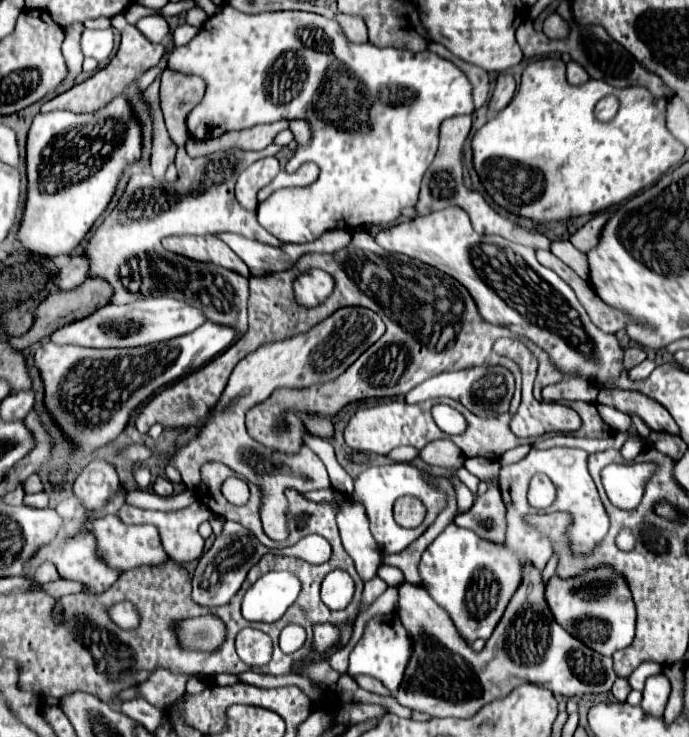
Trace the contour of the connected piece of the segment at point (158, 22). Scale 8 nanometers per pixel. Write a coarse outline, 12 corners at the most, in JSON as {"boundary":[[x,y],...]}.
{"boundary":[[144,17],[136,27],[154,43],[168,35],[164,17]]}

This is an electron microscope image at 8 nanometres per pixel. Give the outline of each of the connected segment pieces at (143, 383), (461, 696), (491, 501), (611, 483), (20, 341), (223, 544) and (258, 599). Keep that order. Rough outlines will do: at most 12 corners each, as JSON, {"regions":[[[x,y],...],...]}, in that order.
{"regions":[[[206,321],[132,349],[46,341],[46,407],[82,459],[130,411],[226,351]],[[542,571],[474,653],[422,587],[398,585],[416,647],[396,701],[470,719],[516,683],[610,691],[612,659],[556,623]],[[490,487],[454,523],[482,539],[504,543],[506,507]],[[654,463],[608,465],[602,485],[620,509],[634,509]],[[100,277],[54,291],[38,305],[36,323],[10,339],[14,349],[108,305],[112,287]],[[226,521],[198,561],[192,601],[228,605],[270,549]],[[292,571],[262,575],[244,595],[248,621],[274,623],[300,593]]]}

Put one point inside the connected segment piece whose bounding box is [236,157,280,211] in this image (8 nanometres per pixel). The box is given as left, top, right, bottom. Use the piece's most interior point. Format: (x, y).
(262, 172)

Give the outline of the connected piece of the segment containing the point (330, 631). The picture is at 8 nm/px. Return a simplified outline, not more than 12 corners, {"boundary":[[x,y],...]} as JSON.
{"boundary":[[334,625],[314,627],[314,649],[324,653],[338,639]]}

